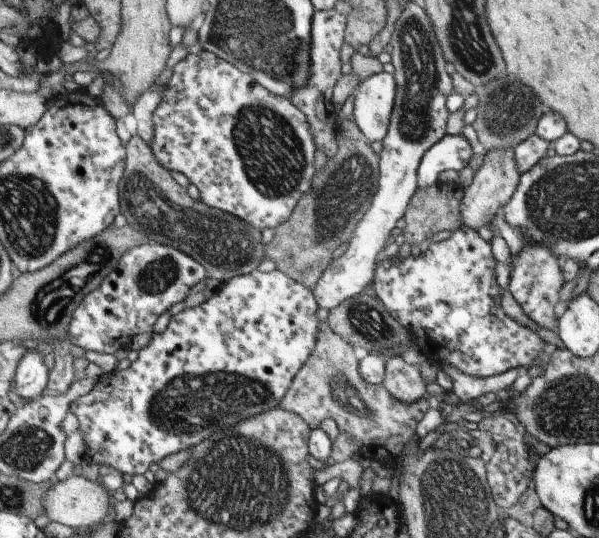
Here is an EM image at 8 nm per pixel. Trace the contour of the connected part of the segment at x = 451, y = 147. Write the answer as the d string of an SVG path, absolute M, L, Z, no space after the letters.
M461 133L445 135L445 138L428 150L421 161L419 189L432 187L439 182L443 172L455 170L460 173L467 168L471 156L480 150L479 146L472 147Z

